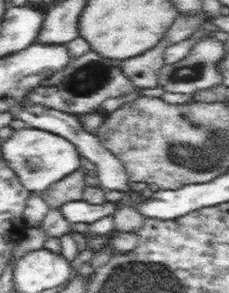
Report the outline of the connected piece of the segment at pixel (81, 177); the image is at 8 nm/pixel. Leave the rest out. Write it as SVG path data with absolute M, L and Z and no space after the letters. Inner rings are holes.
M81 168L72 172L71 176L63 178L59 183L51 184L40 195L50 208L59 209L60 206L82 198L83 190L86 188L86 171Z

